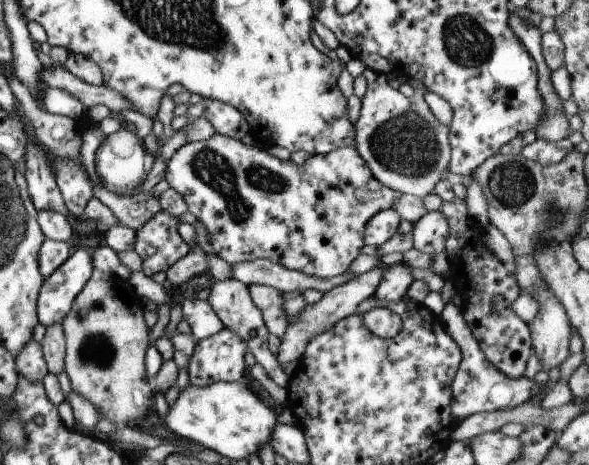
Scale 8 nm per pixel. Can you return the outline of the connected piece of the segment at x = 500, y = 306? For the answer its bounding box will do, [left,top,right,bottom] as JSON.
[440,197,532,378]

